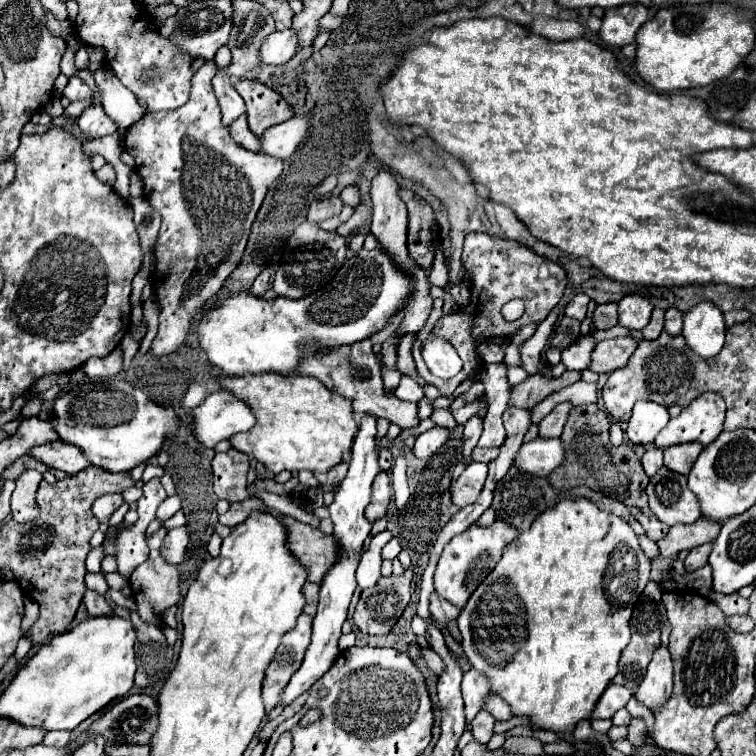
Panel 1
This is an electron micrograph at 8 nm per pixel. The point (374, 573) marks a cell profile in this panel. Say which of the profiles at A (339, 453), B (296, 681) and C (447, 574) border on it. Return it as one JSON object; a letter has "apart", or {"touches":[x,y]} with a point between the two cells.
{"A":"apart","B":{"touches":[357,567]},"C":"apart"}

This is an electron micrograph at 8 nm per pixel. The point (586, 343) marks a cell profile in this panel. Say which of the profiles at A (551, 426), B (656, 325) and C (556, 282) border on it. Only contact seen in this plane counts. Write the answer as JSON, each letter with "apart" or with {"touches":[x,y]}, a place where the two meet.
{"A":"apart","B":"apart","C":"apart"}

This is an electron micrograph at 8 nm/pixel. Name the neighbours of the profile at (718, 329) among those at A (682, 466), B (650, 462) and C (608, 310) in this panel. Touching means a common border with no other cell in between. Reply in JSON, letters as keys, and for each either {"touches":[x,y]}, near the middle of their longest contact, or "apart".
{"A":"apart","B":"apart","C":"apart"}

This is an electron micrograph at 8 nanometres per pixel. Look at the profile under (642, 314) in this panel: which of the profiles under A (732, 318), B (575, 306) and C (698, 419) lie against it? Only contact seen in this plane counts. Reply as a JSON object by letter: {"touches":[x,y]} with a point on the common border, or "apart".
{"A":"apart","B":"apart","C":"apart"}

